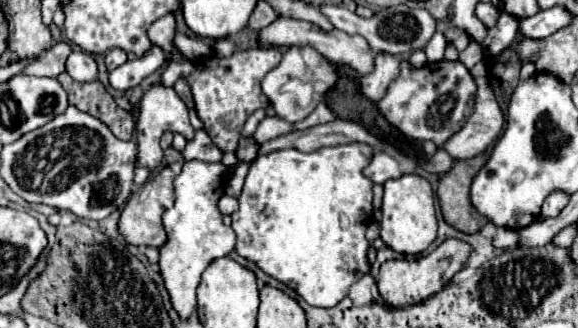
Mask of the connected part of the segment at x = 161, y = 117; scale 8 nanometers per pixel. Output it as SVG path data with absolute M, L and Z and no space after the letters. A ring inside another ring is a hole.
M155 83L151 85L141 101L139 101L139 115L137 115L137 163L145 165L149 169L155 169L161 161L161 147L159 147L159 139L165 131L171 133L181 133L185 139L193 137L193 127L189 123L189 115L187 115L187 105L179 99L179 95L175 93L173 87L165 87L163 83Z

